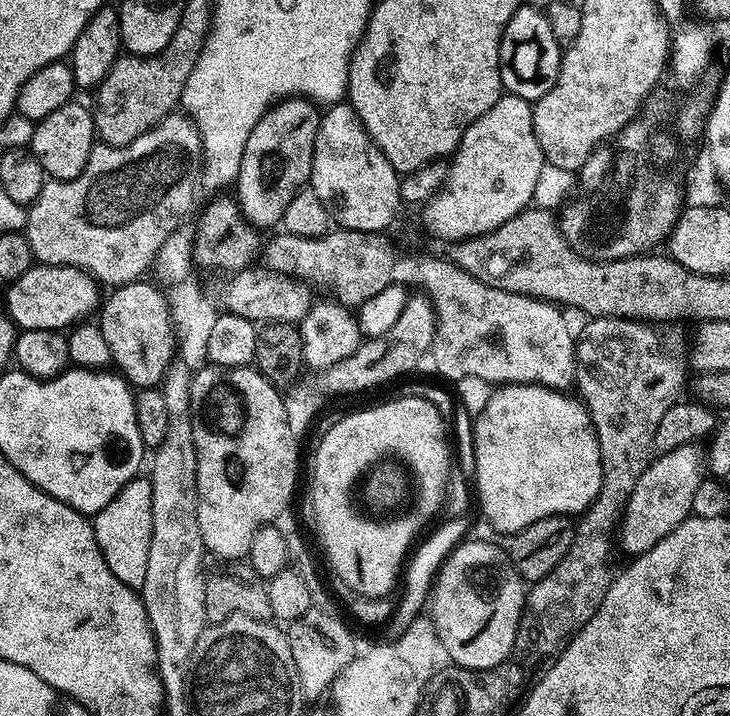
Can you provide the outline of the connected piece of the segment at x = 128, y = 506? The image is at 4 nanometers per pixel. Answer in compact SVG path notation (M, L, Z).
M146 478L126 482L122 490L102 510L91 517L94 538L106 566L114 573L114 578L126 586L143 589L146 582L146 558L150 558L150 534L154 526L154 514L150 514L150 494L152 484Z

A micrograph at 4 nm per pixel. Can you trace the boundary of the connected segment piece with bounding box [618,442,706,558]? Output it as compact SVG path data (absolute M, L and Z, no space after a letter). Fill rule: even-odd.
M699 443L683 444L678 450L661 452L638 478L638 486L630 494L630 502L624 511L618 529L619 547L629 552L629 557L641 556L650 546L658 546L666 534L670 534L692 513L694 494L706 479L706 452Z

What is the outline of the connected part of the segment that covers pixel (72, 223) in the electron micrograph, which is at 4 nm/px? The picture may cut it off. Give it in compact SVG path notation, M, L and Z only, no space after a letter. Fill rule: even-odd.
M173 114L167 116L162 122L158 122L146 134L134 138L126 146L115 148L112 144L97 142L92 145L92 153L88 159L88 165L82 170L82 174L73 180L50 180L45 179L42 186L42 194L38 194L36 203L27 209L27 220L24 224L23 234L30 242L33 261L42 264L61 264L71 268L82 268L93 280L104 286L119 286L122 284L132 284L141 279L148 267L157 263L162 246L170 234L185 223L188 211L192 208L192 203L196 200L196 184L198 188L198 177L202 172L202 153L200 150L200 132L192 125L192 121L184 114Z

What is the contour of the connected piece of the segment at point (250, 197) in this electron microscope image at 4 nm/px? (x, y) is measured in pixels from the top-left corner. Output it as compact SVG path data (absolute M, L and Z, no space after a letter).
M293 98L275 104L250 130L246 150L242 150L242 166L234 181L234 199L244 219L257 230L277 227L290 198L312 179L314 142L322 112L310 100Z

